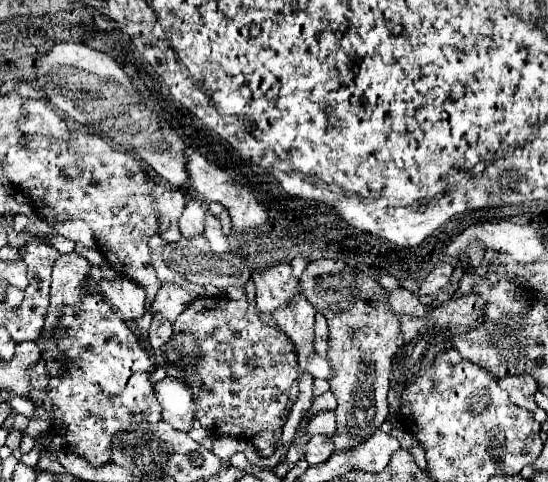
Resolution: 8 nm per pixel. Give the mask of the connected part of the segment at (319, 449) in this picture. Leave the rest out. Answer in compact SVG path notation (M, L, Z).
M313 436L311 442L307 444L307 456L305 456L305 460L311 466L323 464L323 462L327 462L331 458L333 452L335 452L333 450L333 442L329 438L325 438L325 436Z

